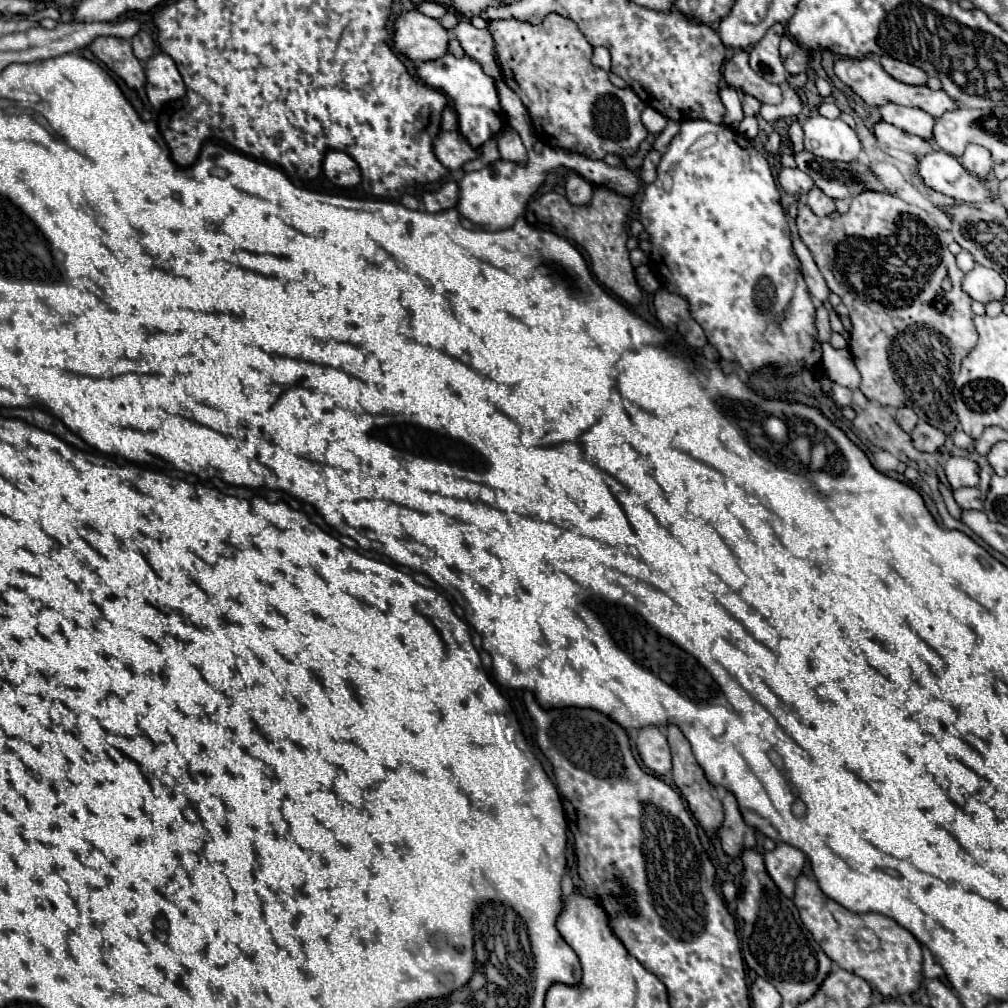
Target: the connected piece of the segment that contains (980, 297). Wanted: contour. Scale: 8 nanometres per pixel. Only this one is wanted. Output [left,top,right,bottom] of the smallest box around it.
[962,265,1006,303]

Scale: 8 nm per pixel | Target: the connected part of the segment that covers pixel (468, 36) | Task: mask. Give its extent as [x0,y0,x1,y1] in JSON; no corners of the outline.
[454,21,500,81]

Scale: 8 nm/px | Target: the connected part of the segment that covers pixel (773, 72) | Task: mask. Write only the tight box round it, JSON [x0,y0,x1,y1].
[750,23,786,83]

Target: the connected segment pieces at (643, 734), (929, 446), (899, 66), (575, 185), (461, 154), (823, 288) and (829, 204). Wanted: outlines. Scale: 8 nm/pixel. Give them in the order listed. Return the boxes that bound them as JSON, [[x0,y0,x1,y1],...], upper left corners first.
[[636,727,672,777],[910,421,946,453],[880,57,928,85],[566,173,592,205],[432,131,476,169],[792,237,828,301],[806,189,836,217]]

